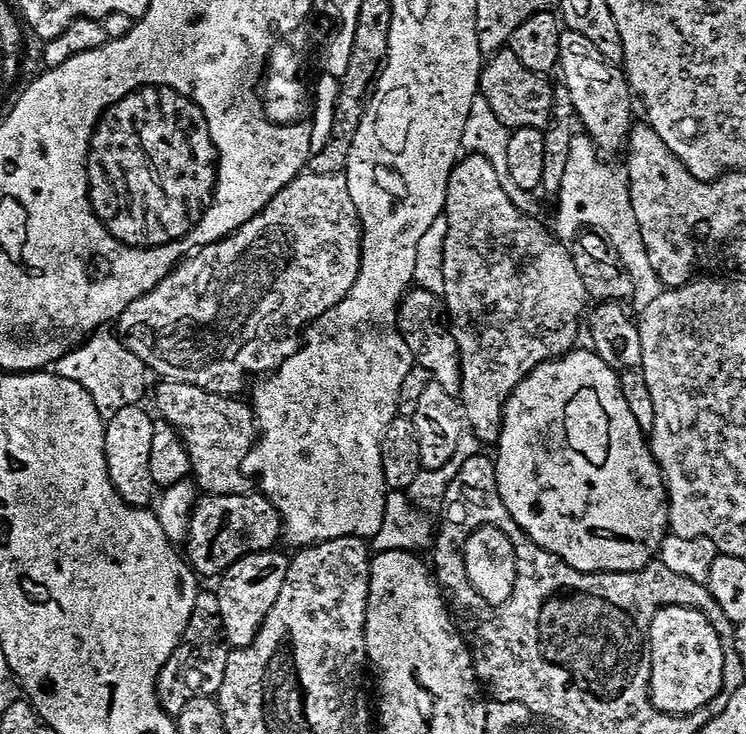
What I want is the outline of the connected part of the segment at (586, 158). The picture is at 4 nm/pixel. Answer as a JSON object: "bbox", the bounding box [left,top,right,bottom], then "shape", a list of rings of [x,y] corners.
{"bbox":[554,134,662,309],"shape":[[[587,134],[573,135],[570,142],[570,154],[566,157],[566,170],[562,173],[560,191],[554,197],[556,203],[556,224],[554,232],[559,239],[568,242],[577,234],[587,230],[597,232],[610,242],[610,246],[622,258],[622,266],[634,282],[630,301],[633,309],[650,306],[662,290],[660,279],[650,266],[650,257],[646,254],[644,235],[638,230],[638,218],[634,218],[634,206],[630,206],[628,178],[623,167],[615,168],[607,164],[595,144]]]}

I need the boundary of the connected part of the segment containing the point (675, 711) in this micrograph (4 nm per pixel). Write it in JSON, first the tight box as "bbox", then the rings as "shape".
{"bbox":[648,602,722,715],"shape":[[[669,602],[665,605],[659,605],[651,616],[651,622],[648,623],[648,656],[649,656],[649,678],[648,691],[649,700],[653,706],[665,715],[691,715],[694,714],[698,708],[707,707],[714,696],[720,692],[722,684],[722,646],[720,635],[714,630],[714,626],[710,625],[709,619],[706,618],[701,611],[694,610],[690,607],[682,607],[675,602]]]}

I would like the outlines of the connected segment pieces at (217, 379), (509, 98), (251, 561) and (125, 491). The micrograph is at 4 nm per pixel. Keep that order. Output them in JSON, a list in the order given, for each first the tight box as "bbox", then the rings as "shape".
[{"bbox":[114,170,360,396],"shape":[[[311,170],[299,172],[254,218],[242,222],[229,236],[223,236],[220,240],[210,242],[206,246],[196,249],[190,256],[184,257],[171,268],[164,277],[146,294],[134,298],[126,310],[115,321],[114,331],[120,337],[121,342],[130,350],[130,353],[136,354],[148,370],[157,372],[157,377],[174,382],[188,382],[190,386],[202,386],[202,390],[210,390],[214,394],[223,396],[236,396],[244,388],[248,376],[263,377],[265,374],[275,372],[276,367],[290,354],[294,354],[300,349],[302,343],[302,333],[313,320],[330,310],[342,299],[354,286],[358,266],[360,265],[360,219],[358,210],[350,198],[350,190],[346,190],[346,178],[343,174],[318,174]]]},{"bbox":[479,48,553,130],"shape":[[[500,48],[491,53],[483,61],[480,70],[479,95],[490,102],[490,110],[498,117],[509,130],[514,128],[539,128],[543,129],[552,115],[552,90],[553,85],[547,84],[545,77],[534,70],[526,70],[518,57],[507,48]]]},{"bbox":[214,550,289,649],"shape":[[[280,550],[267,552],[251,552],[238,562],[234,562],[224,575],[219,577],[214,591],[218,598],[218,610],[222,610],[222,630],[229,649],[245,648],[254,642],[266,614],[270,614],[270,606],[274,606],[274,598],[278,598],[278,590],[282,590],[282,582],[286,578],[289,557],[283,556]]]},{"bbox":[103,403,156,507],"shape":[[[139,403],[124,406],[106,420],[103,452],[106,454],[107,474],[116,493],[127,504],[147,507],[153,501],[156,490],[150,473],[150,449],[151,441],[154,438],[154,416],[151,411],[148,411],[149,413],[143,412],[141,408]]]}]

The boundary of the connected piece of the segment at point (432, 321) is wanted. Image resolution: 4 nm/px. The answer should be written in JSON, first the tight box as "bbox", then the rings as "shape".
{"bbox":[396,287,460,397],"shape":[[[413,287],[404,293],[396,309],[396,328],[402,334],[406,346],[410,350],[415,364],[422,366],[432,375],[432,380],[446,390],[446,394],[459,397],[460,394],[460,351],[454,342],[454,334],[442,315],[442,304],[435,292],[424,292],[420,288]]]}

